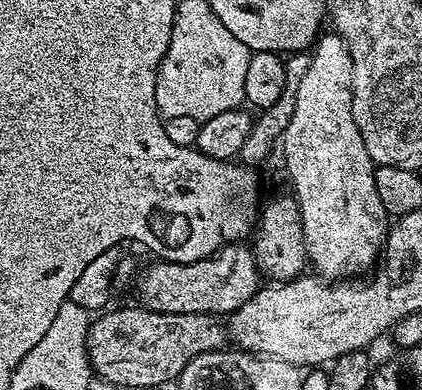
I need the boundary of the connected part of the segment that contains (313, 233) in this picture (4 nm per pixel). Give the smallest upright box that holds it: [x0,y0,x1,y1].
[279,33,391,281]

